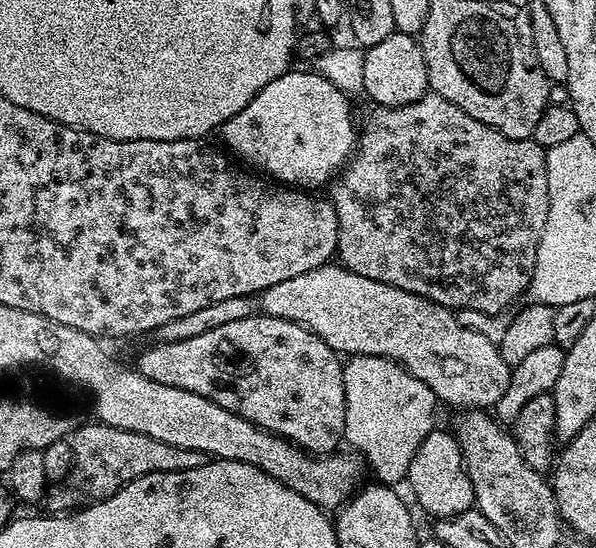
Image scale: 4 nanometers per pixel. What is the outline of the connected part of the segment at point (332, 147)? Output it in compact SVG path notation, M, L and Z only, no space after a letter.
M295 69L265 84L237 116L221 127L222 145L236 159L252 162L256 171L280 184L292 188L326 187L357 149L357 122L351 119L348 95L316 72L306 74Z

